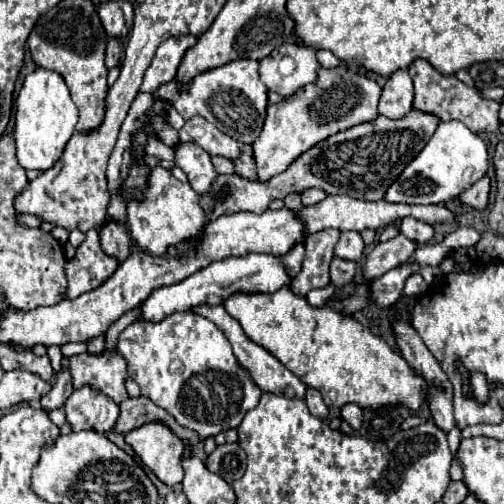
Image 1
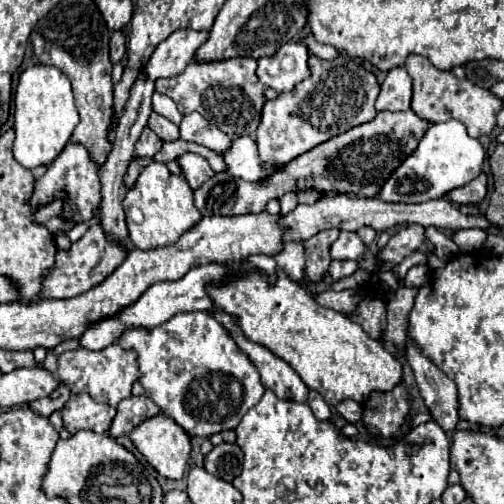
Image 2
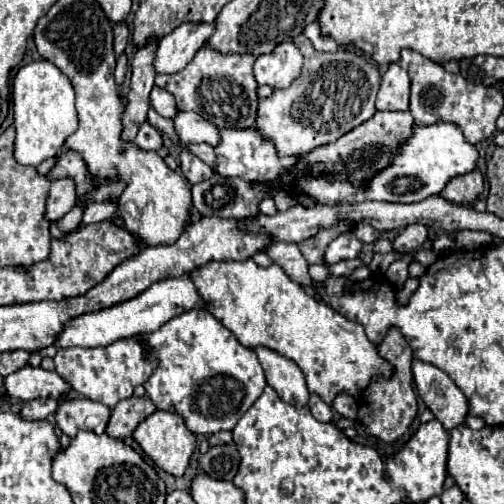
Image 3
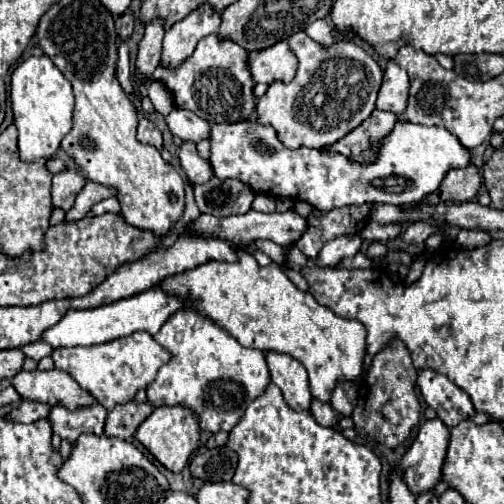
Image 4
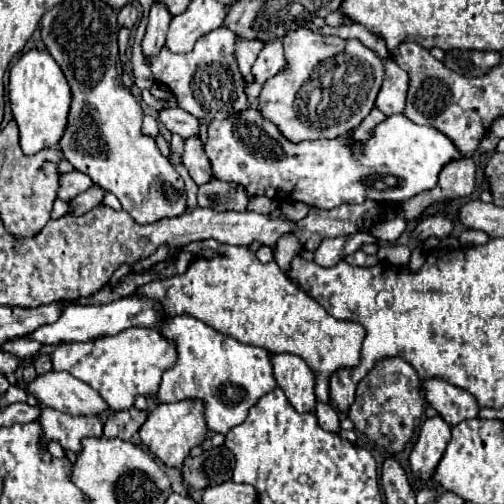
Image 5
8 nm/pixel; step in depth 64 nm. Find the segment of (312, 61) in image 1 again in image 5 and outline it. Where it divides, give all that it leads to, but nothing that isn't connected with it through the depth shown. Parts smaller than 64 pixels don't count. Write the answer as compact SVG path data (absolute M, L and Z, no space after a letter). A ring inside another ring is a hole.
M274 40L272 44L266 44L262 52L258 54L254 66L252 66L252 76L256 82L264 84L268 78L276 76L278 72L284 72L288 66L286 56L284 56L284 46L282 40Z

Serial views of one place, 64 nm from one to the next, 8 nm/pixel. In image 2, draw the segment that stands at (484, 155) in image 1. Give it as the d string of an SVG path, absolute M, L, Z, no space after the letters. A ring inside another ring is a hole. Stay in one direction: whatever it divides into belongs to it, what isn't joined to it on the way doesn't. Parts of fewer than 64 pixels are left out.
M448 120L434 124L428 130L428 136L420 140L416 152L404 160L404 164L386 180L380 196L384 202L428 202L436 198L444 198L454 188L462 188L464 184L472 182L480 176L482 166L486 160L486 150L480 140L470 138L464 124L458 120Z

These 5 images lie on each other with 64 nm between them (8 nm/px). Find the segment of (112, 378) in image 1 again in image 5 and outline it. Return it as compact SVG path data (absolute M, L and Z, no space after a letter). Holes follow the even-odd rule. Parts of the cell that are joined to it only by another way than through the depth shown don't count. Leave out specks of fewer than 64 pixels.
M128 328L128 332L90 340L88 344L60 344L50 356L54 370L66 370L74 378L92 386L110 410L128 410L140 394L152 400L160 384L160 374L176 362L176 348L172 348L172 344L168 344L158 330Z

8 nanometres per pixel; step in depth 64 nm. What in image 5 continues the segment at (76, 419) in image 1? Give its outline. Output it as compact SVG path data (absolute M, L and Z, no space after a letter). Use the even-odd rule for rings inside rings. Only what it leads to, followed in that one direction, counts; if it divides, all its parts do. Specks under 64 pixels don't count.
M44 408L40 424L44 424L44 446L50 440L58 440L62 448L78 452L84 436L102 436L104 420L102 416L72 416L54 408Z

